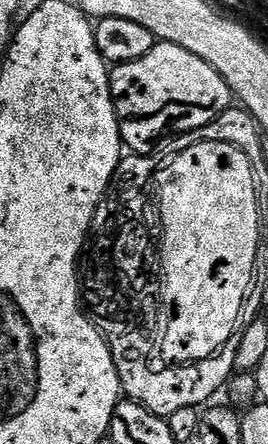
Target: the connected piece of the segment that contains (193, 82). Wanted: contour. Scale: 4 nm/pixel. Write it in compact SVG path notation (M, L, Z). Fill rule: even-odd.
M157 41L155 48L146 52L142 60L121 62L110 70L112 80L112 103L116 116L120 119L120 141L128 146L133 155L152 156L157 153L156 146L163 144L167 138L175 134L188 134L191 130L200 130L203 126L211 127L216 119L233 105L234 95L226 80L206 60L194 56L194 52L186 52L178 44Z

